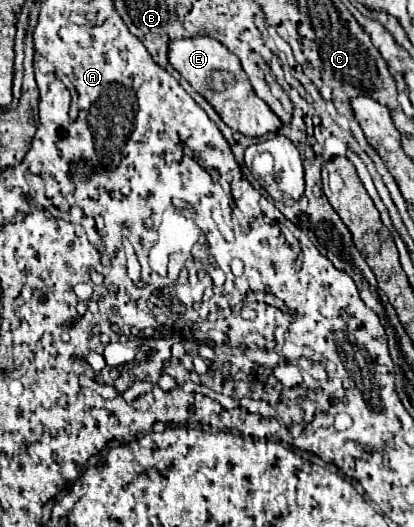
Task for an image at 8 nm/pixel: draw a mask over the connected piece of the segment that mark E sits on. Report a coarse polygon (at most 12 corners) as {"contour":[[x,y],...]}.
{"contour":[[212,37],[170,43],[170,65],[242,135],[282,121]]}

